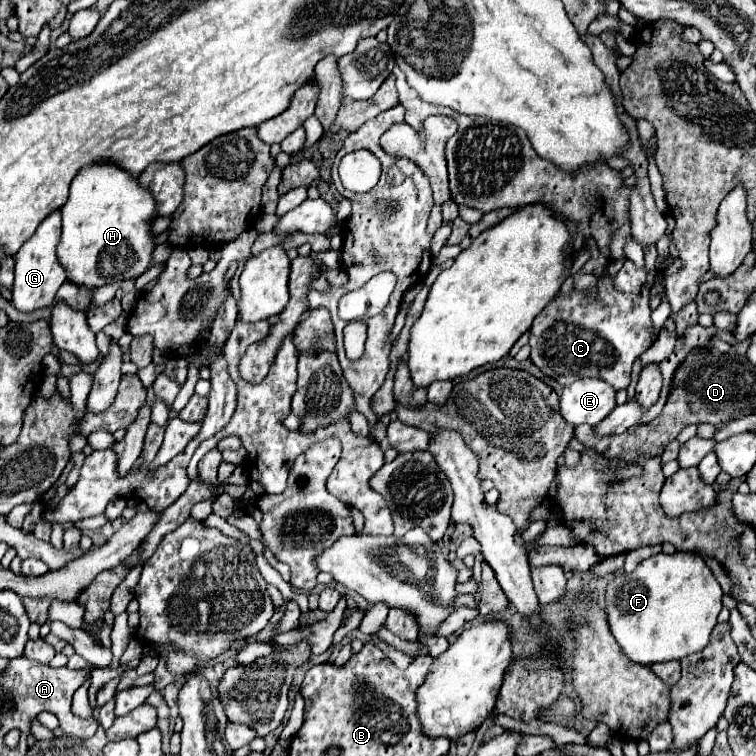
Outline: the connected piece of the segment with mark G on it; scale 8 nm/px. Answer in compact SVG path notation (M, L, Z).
M54 209L52 215L48 215L36 229L36 233L22 245L22 249L16 253L16 267L14 267L14 289L12 289L12 305L18 311L34 311L42 307L50 307L54 303L54 297L60 289L60 285L66 281L66 271L62 271L62 265L58 263L58 239L60 239L60 209Z

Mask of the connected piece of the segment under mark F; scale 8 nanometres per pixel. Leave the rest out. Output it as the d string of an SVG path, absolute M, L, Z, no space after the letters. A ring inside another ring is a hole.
M658 553L632 573L618 573L606 589L606 613L612 635L634 663L682 659L698 653L710 641L722 609L722 587L700 553Z

